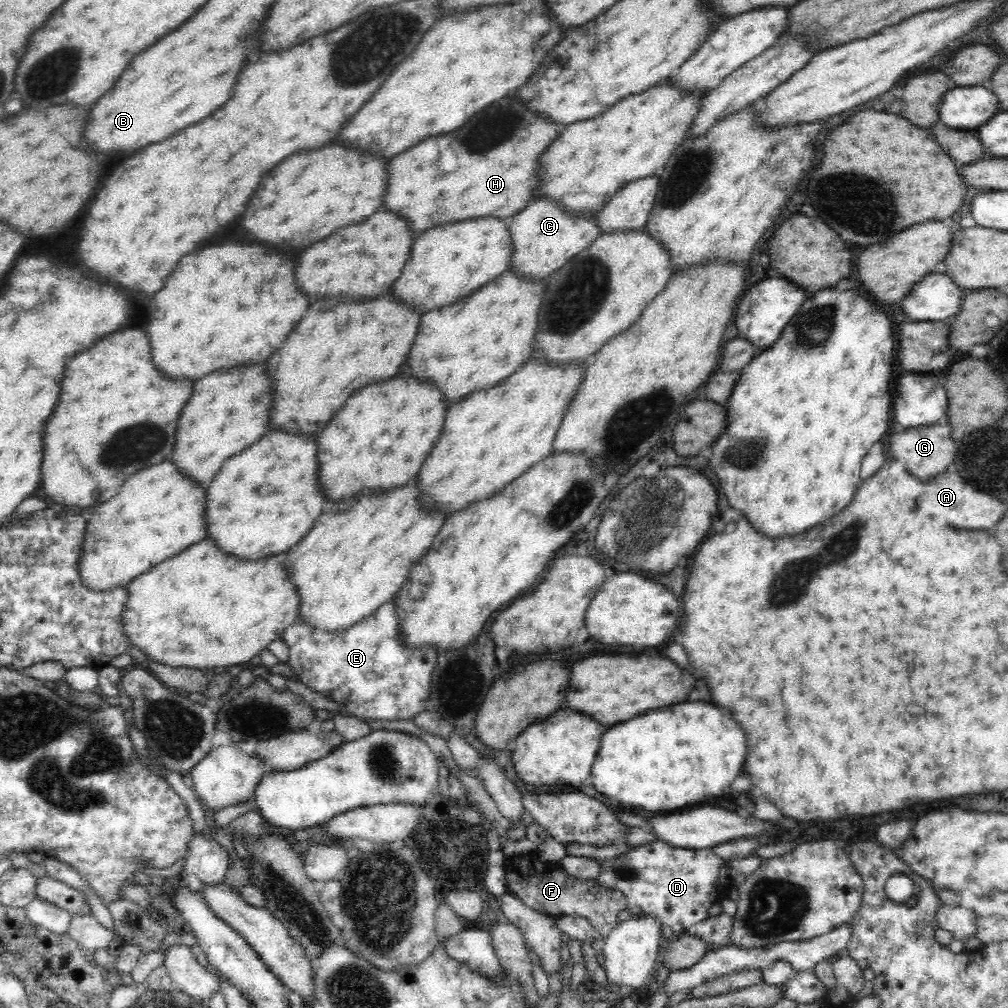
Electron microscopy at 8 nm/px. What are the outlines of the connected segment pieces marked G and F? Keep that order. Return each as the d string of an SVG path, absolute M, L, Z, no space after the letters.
M939 421L934 424L923 425L922 427L912 427L900 430L898 434L890 434L890 452L898 464L906 464L910 472L918 478L932 478L936 474L947 472L947 467L956 458L956 446L950 437L950 424L946 421Z
M537 851L505 856L503 870L506 875L507 892L520 898L528 908L553 919L561 916L587 918L602 939L606 939L608 933L617 927L617 914L628 909L624 893L602 886L592 879L568 876L558 863L543 860Z

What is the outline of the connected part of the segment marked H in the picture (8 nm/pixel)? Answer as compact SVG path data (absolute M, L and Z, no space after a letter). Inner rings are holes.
M510 94L508 98L502 98L500 102L494 102L492 106L480 110L476 116L472 116L464 126L452 131L452 150L458 156L460 168L450 174L450 178L444 172L438 170L438 138L428 138L420 142L418 146L398 154L390 160L390 192L386 192L386 208L382 210L398 210L406 212L410 220L414 220L414 228L418 232L424 232L426 228L434 228L434 224L441 225L465 221L466 219L479 219L480 217L507 218L520 212L529 202L533 201L532 192L537 184L538 158L545 152L554 138L560 132L546 118L534 116L522 102Z

